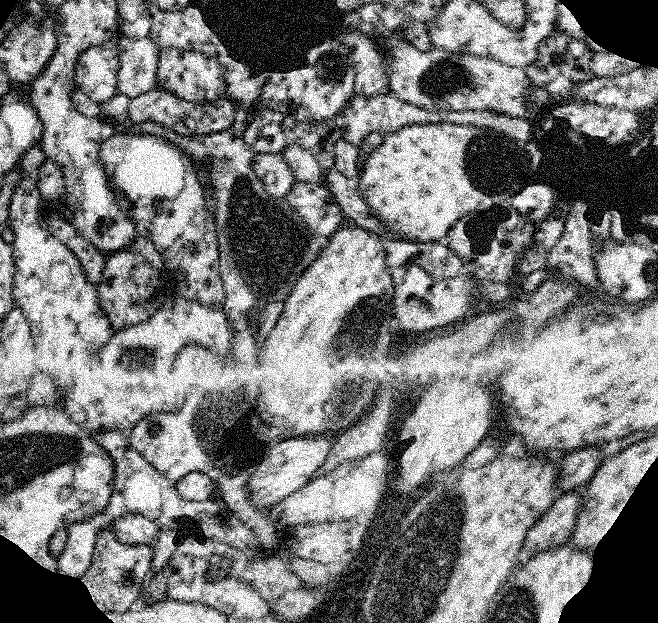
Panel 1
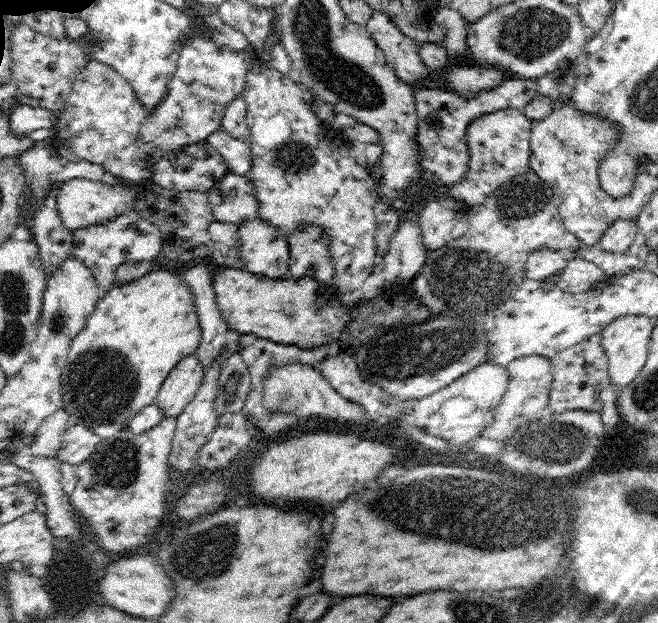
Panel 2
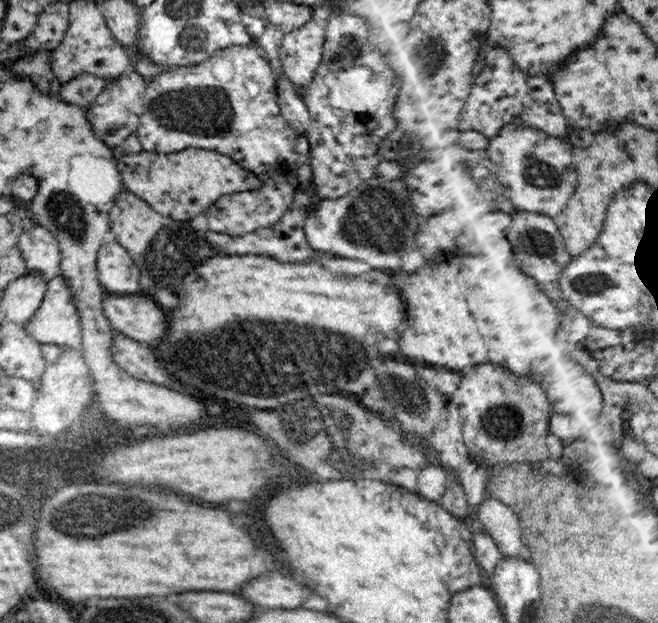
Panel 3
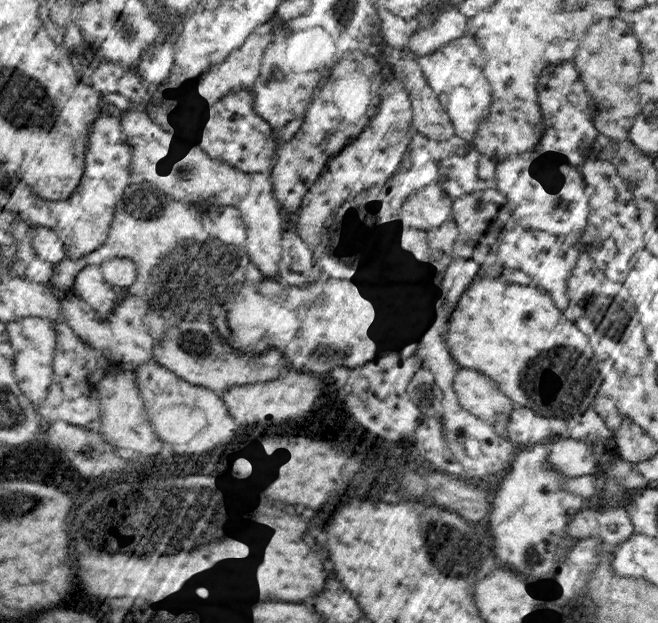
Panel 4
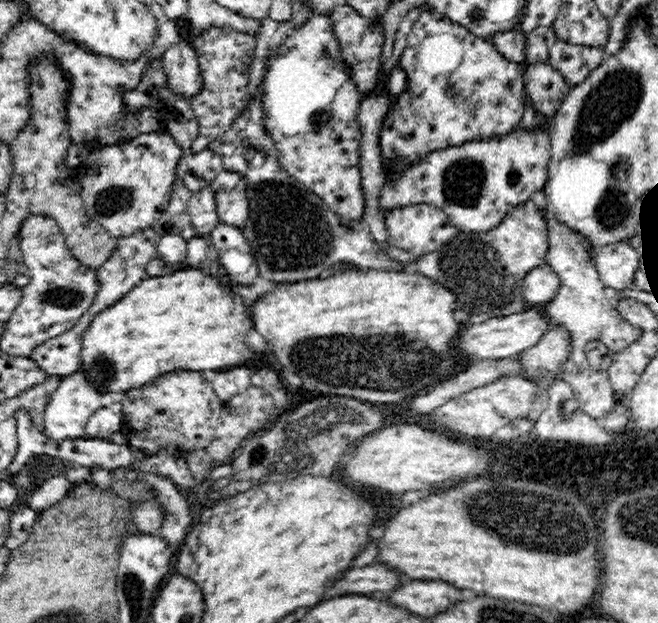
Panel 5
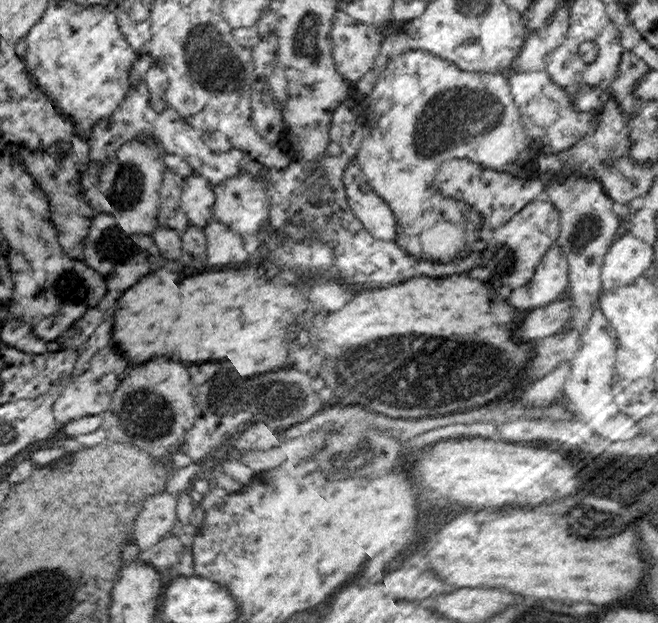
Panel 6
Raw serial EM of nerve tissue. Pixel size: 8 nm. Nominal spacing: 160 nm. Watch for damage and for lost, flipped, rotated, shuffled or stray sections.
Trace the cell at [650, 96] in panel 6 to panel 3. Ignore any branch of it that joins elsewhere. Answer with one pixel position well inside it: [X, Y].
[37, 66]

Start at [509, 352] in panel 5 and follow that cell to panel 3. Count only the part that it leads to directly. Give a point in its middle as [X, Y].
[137, 316]

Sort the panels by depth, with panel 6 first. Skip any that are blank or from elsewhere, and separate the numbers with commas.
6, 3, 5, 1, 4, 2

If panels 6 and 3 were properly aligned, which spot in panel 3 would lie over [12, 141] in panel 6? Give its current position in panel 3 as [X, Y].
[629, 133]

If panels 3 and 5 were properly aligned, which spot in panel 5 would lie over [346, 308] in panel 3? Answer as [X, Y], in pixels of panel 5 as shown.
[315, 317]

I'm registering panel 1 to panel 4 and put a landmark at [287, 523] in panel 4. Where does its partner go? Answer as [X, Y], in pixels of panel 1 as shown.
[498, 447]

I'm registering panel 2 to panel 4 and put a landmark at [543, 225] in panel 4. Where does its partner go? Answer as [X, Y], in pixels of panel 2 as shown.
[114, 214]

